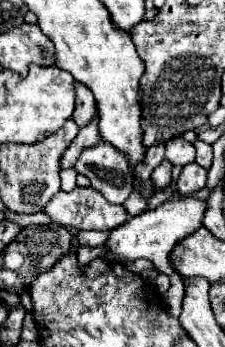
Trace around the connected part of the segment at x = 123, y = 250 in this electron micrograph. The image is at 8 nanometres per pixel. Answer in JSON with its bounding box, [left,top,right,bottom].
[105,196,209,318]

